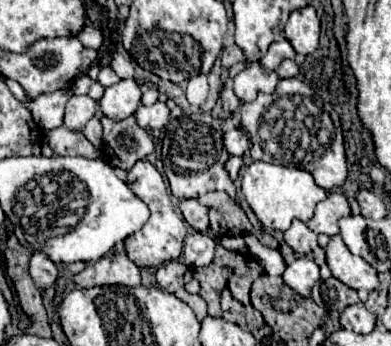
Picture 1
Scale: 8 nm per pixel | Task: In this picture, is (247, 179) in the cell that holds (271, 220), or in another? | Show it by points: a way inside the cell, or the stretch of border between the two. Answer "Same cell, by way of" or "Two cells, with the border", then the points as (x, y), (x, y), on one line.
Same cell, by way of (258, 193)

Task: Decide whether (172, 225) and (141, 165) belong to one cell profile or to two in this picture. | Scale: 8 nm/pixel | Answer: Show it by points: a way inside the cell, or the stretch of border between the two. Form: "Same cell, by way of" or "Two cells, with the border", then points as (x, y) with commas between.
Same cell, by way of (160, 194)

